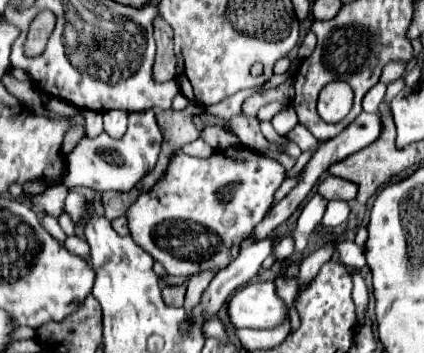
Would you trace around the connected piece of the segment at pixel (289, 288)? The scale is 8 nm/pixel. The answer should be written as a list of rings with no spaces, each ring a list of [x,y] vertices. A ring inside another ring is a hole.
[[[281,277],[279,279],[275,279],[275,285],[279,287],[279,295],[283,297],[283,301],[287,301],[287,307],[291,307],[291,303],[293,303],[293,299],[295,299],[295,295],[297,295],[297,285],[299,285],[299,281],[295,279],[295,281],[283,281]]]

